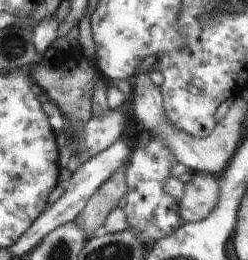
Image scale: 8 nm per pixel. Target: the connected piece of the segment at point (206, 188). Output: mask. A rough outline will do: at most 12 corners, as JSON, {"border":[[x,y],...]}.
{"border":[[195,172],[178,211],[185,223],[204,221],[220,201],[220,182]]}

